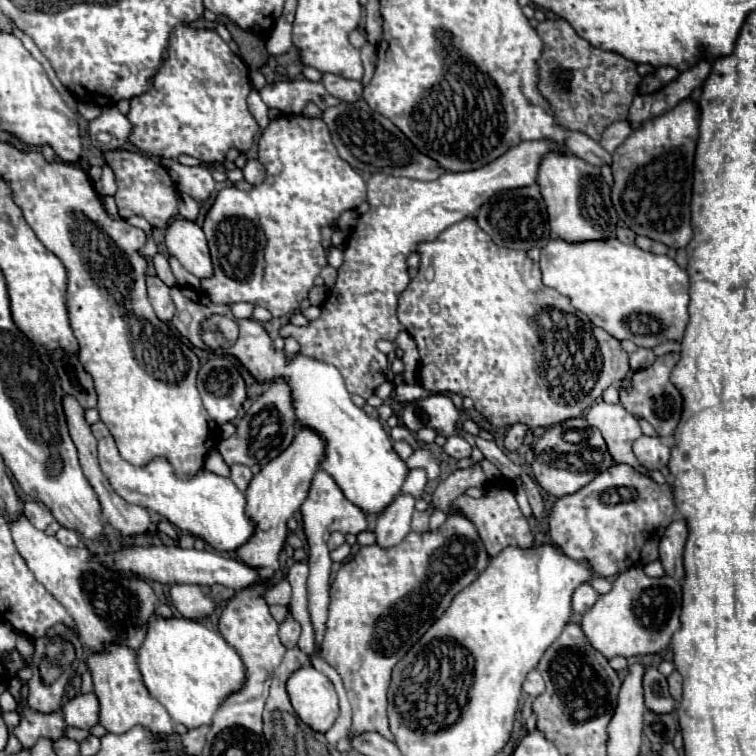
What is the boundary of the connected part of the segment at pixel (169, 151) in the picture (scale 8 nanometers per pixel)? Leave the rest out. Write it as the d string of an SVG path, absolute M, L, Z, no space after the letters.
M178 25L170 33L168 59L154 77L152 89L146 95L134 97L130 101L130 111L126 117L132 123L132 133L128 139L142 153L148 153L152 157L178 159L178 155L186 153L202 163L222 163L230 147L248 151L256 131L260 129L246 105L250 91L252 85L246 63L230 51L228 43L224 43L216 29L192 29L190 25Z

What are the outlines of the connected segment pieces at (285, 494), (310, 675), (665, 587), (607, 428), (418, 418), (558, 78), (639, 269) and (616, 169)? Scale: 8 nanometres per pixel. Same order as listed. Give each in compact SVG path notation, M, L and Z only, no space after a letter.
M300 427L290 447L284 449L268 465L264 465L262 471L250 481L250 487L246 489L246 511L250 511L250 517L254 519L254 523L258 523L258 535L254 535L254 539L250 539L250 543L246 543L246 547L240 547L236 553L240 559L246 559L246 563L258 563L258 567L262 567L262 579L272 577L278 569L278 555L288 535L286 523L308 497L310 483L320 469L324 457L326 441L322 439L322 435L310 427Z
M306 665L286 683L298 717L318 733L326 733L338 717L338 695L326 675Z
M632 567L620 573L610 593L600 595L598 603L582 615L580 627L590 645L606 659L634 657L644 653L658 653L668 647L674 631L680 629L680 583L668 575L652 579L642 567Z
M596 399L586 415L586 421L592 427L600 429L602 437L606 439L608 451L616 463L632 465L636 471L650 477L649 471L640 467L632 453L632 443L642 435L640 425L620 403L608 405L602 399Z
M432 395L426 399L406 403L402 419L410 431L430 427L436 433L450 437L456 435L456 421L460 419L460 411L454 407L450 397Z
M546 19L540 21L536 27L538 37L544 43L542 55L538 59L538 91L548 101L552 109L552 117L558 127L582 131L594 141L600 141L604 129L614 121L624 121L628 117L628 109L632 105L632 99L638 95L642 75L636 71L638 63L610 51L602 51L598 47L592 47L586 39L582 39L574 27L566 19Z
M562 239L550 241L540 255L542 281L570 297L574 307L590 317L596 327L602 327L606 333L618 341L630 339L638 347L654 349L666 341L682 341L684 329L688 323L688 273L668 255L654 255L642 251L636 245L620 243L618 239L608 239L606 243L566 243Z
M692 99L680 101L674 109L644 121L614 151L612 203L620 219L636 233L682 249L692 239L690 197L694 151L698 143L700 107Z

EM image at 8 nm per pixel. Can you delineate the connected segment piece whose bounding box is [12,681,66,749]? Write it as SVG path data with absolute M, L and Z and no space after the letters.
M22 681L22 689L20 689L20 703L18 703L18 715L20 715L20 723L12 729L12 733L20 739L20 743L30 749L40 735L50 735L50 739L58 739L64 733L66 721L62 717L62 711L58 709L58 713L38 713L28 705L28 683Z

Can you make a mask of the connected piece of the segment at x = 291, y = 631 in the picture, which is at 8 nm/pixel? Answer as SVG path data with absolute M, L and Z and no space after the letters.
M286 619L286 623L282 623L280 625L280 639L282 639L282 643L290 649L290 647L294 647L296 643L298 643L298 637L300 637L300 623L296 621L296 619Z

